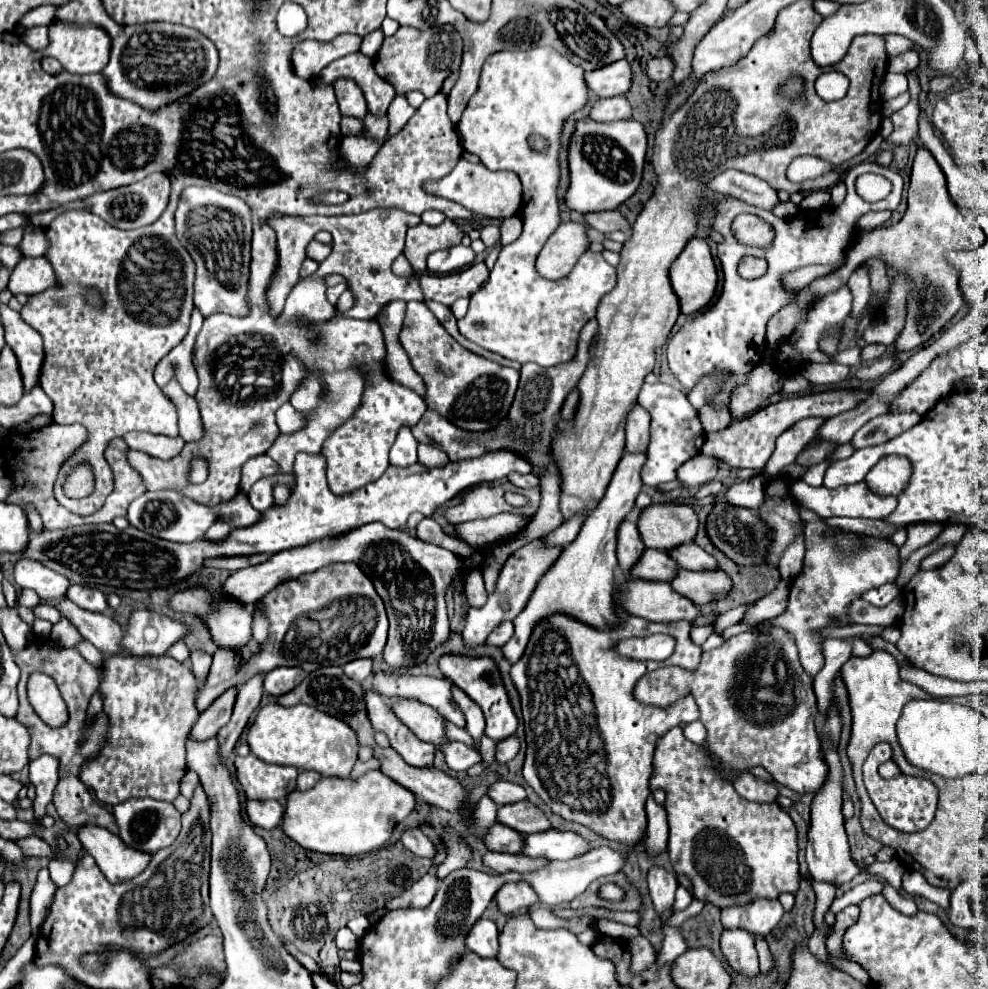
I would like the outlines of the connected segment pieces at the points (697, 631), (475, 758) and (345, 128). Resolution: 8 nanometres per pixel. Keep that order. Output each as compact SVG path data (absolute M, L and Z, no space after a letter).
M692 627L690 637L692 637L692 641L694 641L696 645L702 645L712 633L714 633L714 629L710 629L710 627Z
M460 741L442 743L438 749L444 753L448 767L454 771L466 771L470 765L480 761L480 753L472 747L468 747L466 743L460 743Z
M342 119L340 123L344 137L360 137L364 135L364 123L360 119Z

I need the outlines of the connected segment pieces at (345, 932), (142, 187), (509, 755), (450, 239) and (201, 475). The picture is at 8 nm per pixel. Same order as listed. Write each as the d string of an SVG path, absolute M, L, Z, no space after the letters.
M342 927L336 935L336 945L340 949L358 949L358 937L348 927Z
M152 173L146 179L142 179L140 183L132 183L132 185L110 189L110 191L102 191L102 193L94 193L94 195L86 197L86 199L76 199L76 201L70 201L70 203L66 203L62 207L56 207L56 209L32 213L29 219L30 223L36 225L36 227L48 227L48 223L56 215L60 215L62 211L68 211L68 209L88 209L88 211L96 213L98 217L106 219L106 223L110 223L112 227L118 227L118 229L138 229L138 227L154 223L162 215L162 211L168 205L168 195L170 195L170 179L168 179L168 175Z
M516 737L506 739L504 743L498 743L496 747L498 747L498 751L496 751L496 761L498 761L498 763L508 763L508 761L512 761L514 755L518 753L518 749L520 749Z
M444 219L442 225L430 227L430 225L416 225L408 231L404 255L410 261L414 273L426 271L426 257L434 253L436 249L450 249L454 245L460 245L464 237L464 231L450 219Z
M196 457L196 459L192 459L192 463L190 463L190 473L188 476L188 480L192 484L200 484L203 483L208 477L208 466L207 462L202 459L202 457Z

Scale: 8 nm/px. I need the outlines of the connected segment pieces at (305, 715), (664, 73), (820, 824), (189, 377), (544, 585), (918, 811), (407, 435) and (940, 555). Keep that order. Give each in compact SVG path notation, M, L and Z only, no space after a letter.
M278 703L264 705L248 729L250 751L264 763L294 765L312 769L324 777L348 777L358 759L358 741L354 731L334 717L316 711L308 705L282 707Z
M654 57L646 65L646 75L650 81L668 81L672 77L672 59Z
M832 707L830 715L822 721L818 721L818 733L830 733L832 737L832 749L828 753L824 753L824 759L830 767L828 773L828 781L824 783L824 787L816 793L814 801L812 801L812 823L810 823L810 831L808 831L808 845L806 845L806 863L810 869L810 875L814 877L814 881L824 881L824 883L832 883L836 889L842 887L844 883L848 883L852 877L856 877L860 873L858 865L854 863L852 855L850 855L850 845L848 845L848 837L844 831L844 817L842 817L842 769L840 769L840 759L836 753L836 741L840 735L840 717L836 707Z
M194 307L192 311L192 319L190 319L190 329L188 335L156 365L154 369L154 381L164 387L168 385L174 377L180 383L180 387L194 395L198 389L198 377L196 377L196 369L192 365L192 347L194 347L194 339L202 327L202 313Z
M646 451L638 453L624 453L616 473L606 489L604 499L598 503L598 507L586 517L578 537L564 547L562 555L556 559L556 563L550 565L550 569L540 577L528 605L524 611L514 619L514 635L512 639L502 647L502 653L508 663L518 663L518 659L524 655L524 649L528 645L528 639L534 631L534 627L548 619L550 615L568 615L584 625L590 625L598 631L608 631L612 627L620 625L620 619L616 617L616 609L610 601L610 587L614 587L614 569L618 567L616 561L616 529L620 521L632 511L634 501L638 493L642 491L642 477L640 471L646 463L648 455Z
M876 743L874 749L870 751L862 773L864 773L864 785L868 789L870 799L874 801L878 813L882 815L884 821L888 821L892 827L898 827L900 831L920 831L924 829L932 819L934 819L934 811L936 811L936 799L938 799L938 791L932 785L932 781L928 779L920 779L920 777L908 777L908 775L900 775L896 779L882 779L878 775L878 765L884 761L892 759L892 749L888 743Z
M400 429L396 443L390 449L390 465L394 467L408 467L416 463L416 439L410 429Z
M944 547L944 549L940 549L940 551L928 555L928 557L922 561L922 565L920 565L918 569L920 569L920 571L926 571L926 569L940 567L940 565L944 565L944 563L952 557L952 553L954 553L954 547Z

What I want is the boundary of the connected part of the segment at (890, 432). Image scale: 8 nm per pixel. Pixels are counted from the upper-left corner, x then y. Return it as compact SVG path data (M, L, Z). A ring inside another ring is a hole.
M900 413L900 415L880 415L872 421L868 421L856 435L852 437L852 447L854 449L864 449L872 445L882 445L900 433L912 429L916 423L920 423L920 415L916 413Z

